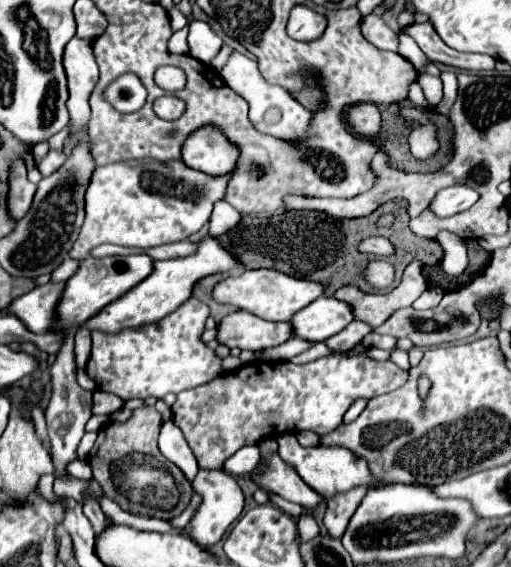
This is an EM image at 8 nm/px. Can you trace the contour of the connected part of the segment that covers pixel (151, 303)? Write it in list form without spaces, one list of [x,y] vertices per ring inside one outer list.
[[[206,238],[198,244],[198,250],[190,256],[154,262],[154,272],[142,284],[138,284],[138,288],[132,288],[126,296],[122,296],[122,300],[114,300],[114,304],[110,304],[106,312],[94,316],[94,320],[90,320],[90,328],[102,332],[118,332],[122,328],[156,322],[158,318],[168,316],[180,304],[184,304],[192,296],[194,284],[198,284],[202,278],[212,274],[242,272],[242,270],[244,266],[238,264],[238,260],[230,252],[226,252],[226,248],[220,244],[218,238]]]

